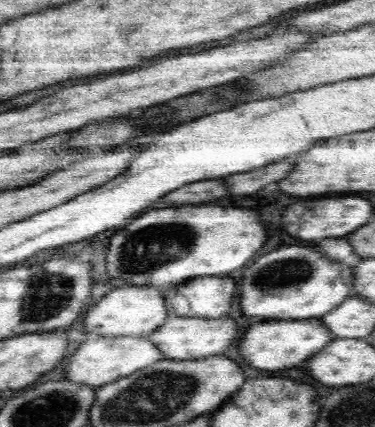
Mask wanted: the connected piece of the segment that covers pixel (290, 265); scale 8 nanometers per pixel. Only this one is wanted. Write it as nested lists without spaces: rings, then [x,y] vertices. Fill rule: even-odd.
[[[304,246],[263,251],[238,282],[242,310],[256,318],[318,319],[354,294],[354,270]]]

